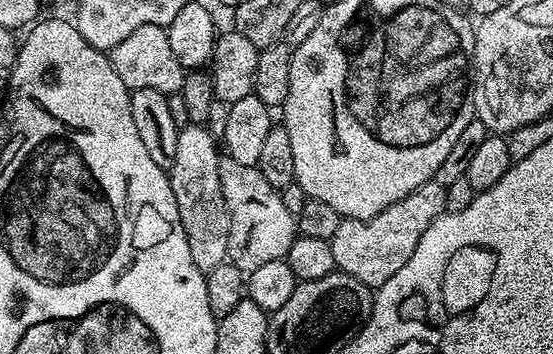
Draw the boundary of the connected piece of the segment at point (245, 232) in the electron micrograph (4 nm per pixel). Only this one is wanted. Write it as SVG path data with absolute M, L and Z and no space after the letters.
M227 155L220 158L220 182L224 202L228 208L228 226L230 227L228 261L242 270L251 271L254 267L262 267L262 263L287 258L298 234L295 216L290 211L286 211L280 198L280 190L270 187L270 183L266 183L266 175L262 175L262 171L256 166L238 163L238 159Z

